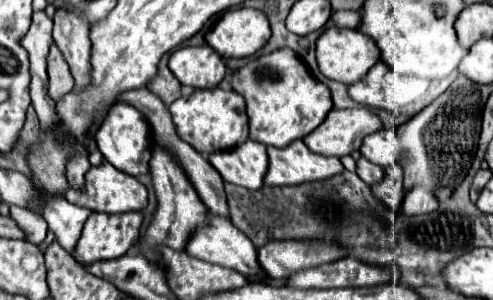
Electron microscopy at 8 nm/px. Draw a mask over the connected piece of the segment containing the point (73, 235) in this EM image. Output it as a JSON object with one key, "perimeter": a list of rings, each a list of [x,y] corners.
{"perimeter":[[[53,196],[53,200],[43,200],[43,204],[45,212],[41,212],[41,216],[47,220],[49,230],[55,234],[55,240],[73,254],[77,236],[81,236],[81,228],[93,211],[69,204],[63,196]]]}

